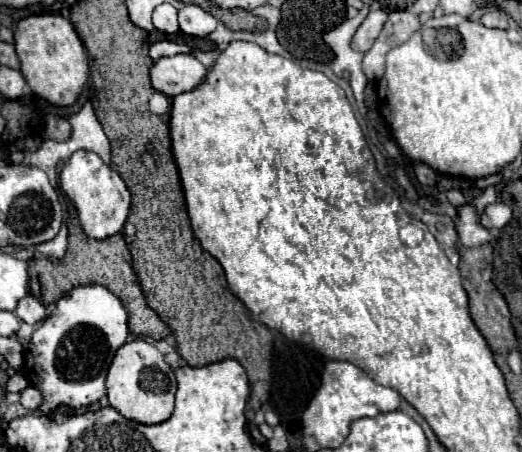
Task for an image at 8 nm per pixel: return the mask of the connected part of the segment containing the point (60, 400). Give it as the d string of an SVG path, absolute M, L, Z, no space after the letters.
M97 284L77 286L55 304L53 312L33 332L23 358L23 374L27 376L31 386L43 392L41 410L45 414L57 406L73 406L73 408L89 406L93 402L99 402L105 396L105 376L107 376L109 364L115 352L127 342L127 336L129 336L127 318L129 316L121 300L115 294L111 294L105 286L97 286Z

